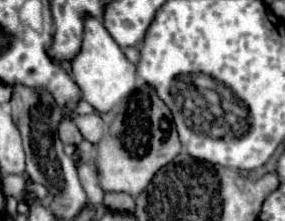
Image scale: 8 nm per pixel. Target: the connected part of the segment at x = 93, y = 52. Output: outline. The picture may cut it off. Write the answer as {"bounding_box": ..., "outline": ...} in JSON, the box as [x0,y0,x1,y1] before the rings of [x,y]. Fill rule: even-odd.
{"bounding_box":[71,17,137,113],"outline":[[[87,17],[83,47],[79,55],[73,59],[71,71],[73,71],[75,83],[79,85],[81,97],[87,103],[91,103],[97,113],[109,113],[121,99],[129,97],[129,91],[133,91],[137,67],[123,55],[121,47],[113,41],[113,37],[107,33],[103,23],[99,19]]]}

